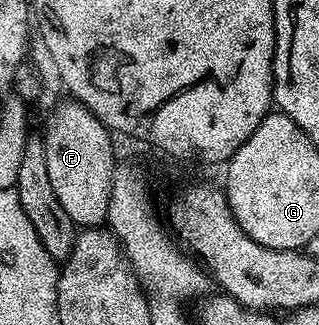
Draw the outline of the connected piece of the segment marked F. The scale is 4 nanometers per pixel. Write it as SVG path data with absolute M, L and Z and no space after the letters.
M65 98L62 104L54 106L53 113L46 118L43 139L47 174L51 178L55 198L59 198L63 210L67 210L67 218L71 218L81 230L104 225L108 218L108 199L111 198L115 171L114 137L105 123L76 100Z

